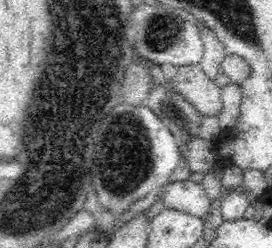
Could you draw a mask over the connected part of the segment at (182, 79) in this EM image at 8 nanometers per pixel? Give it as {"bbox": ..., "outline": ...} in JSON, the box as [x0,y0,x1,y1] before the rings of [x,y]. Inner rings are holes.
{"bbox":[170,64,221,115],"outline":[[[199,64],[178,67],[177,74],[170,81],[202,115],[221,114],[221,82],[209,80]]]}

